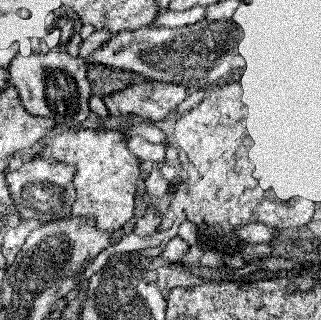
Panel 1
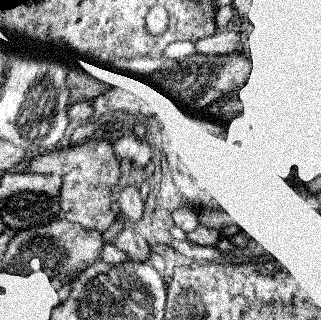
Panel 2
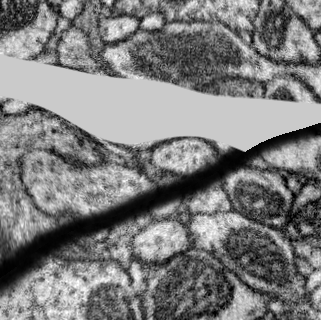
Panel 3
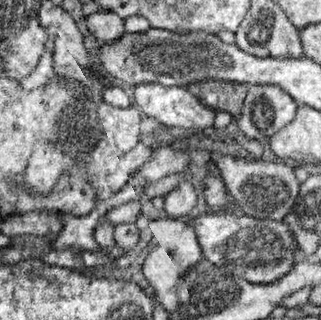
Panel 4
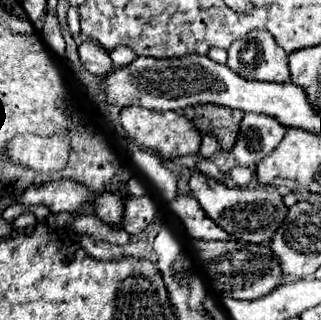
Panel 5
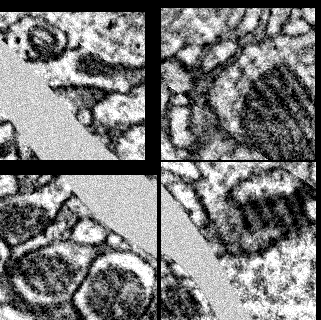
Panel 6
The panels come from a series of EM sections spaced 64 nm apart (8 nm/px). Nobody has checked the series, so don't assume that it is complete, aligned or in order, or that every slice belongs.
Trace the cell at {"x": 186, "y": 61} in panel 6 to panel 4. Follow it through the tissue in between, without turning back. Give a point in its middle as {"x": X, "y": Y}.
{"x": 137, "y": 24}

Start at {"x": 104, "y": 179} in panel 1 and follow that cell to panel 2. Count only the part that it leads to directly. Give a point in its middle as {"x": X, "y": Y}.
{"x": 85, "y": 192}

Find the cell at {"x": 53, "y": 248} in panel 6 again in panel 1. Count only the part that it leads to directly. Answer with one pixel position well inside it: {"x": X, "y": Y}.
{"x": 7, "y": 318}

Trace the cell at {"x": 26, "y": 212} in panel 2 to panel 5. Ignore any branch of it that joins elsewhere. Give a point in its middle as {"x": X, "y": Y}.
{"x": 250, "y": 215}

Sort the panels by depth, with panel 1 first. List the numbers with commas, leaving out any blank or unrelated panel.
1, 2, 3, 4, 5, 6

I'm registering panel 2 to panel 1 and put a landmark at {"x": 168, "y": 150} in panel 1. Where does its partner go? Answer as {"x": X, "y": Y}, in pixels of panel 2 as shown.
{"x": 153, "y": 154}

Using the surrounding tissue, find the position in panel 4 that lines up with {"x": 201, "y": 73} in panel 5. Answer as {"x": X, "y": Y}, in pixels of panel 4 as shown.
{"x": 208, "y": 52}

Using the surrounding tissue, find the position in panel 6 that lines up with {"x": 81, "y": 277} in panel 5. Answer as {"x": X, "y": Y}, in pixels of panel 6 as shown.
{"x": 247, "y": 269}

